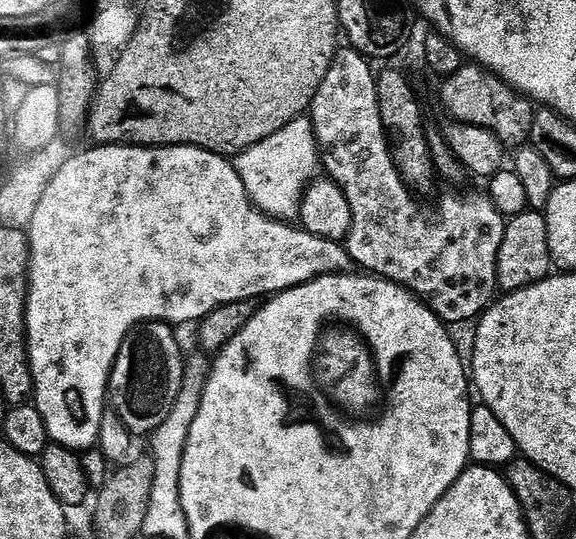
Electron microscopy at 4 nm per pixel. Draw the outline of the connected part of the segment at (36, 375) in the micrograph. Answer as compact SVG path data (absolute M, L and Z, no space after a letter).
M124 144L93 147L87 152L75 151L72 160L65 163L60 172L42 188L46 189L43 190L38 205L30 212L31 224L28 229L30 267L25 335L34 380L32 400L44 418L51 441L77 454L84 453L85 448L93 449L97 445L104 419L102 411L107 411L108 408L110 371L114 368L114 360L118 357L120 346L131 328L137 328L139 324L147 322L161 322L171 326L201 322L210 312L225 304L254 302L257 296L270 298L288 288L295 288L298 284L309 285L311 280L317 280L327 274L349 273L352 268L351 258L341 243L314 236L301 226L295 226L285 220L275 220L255 208L233 163L225 156L217 156L203 148L183 144L168 148L144 148Z

